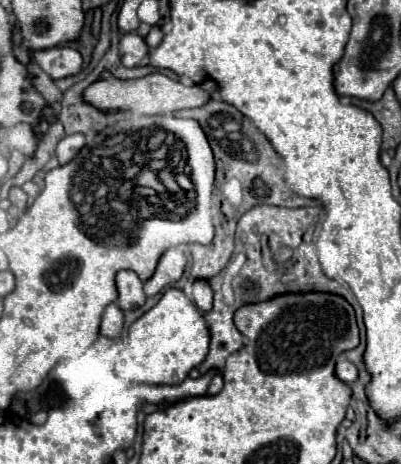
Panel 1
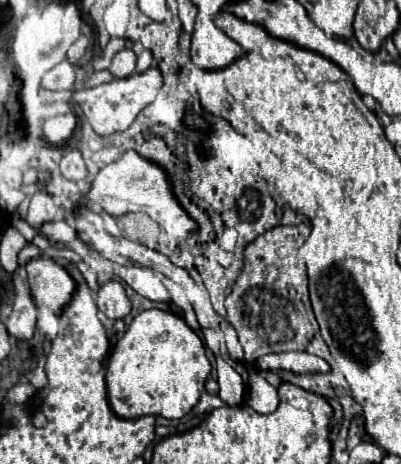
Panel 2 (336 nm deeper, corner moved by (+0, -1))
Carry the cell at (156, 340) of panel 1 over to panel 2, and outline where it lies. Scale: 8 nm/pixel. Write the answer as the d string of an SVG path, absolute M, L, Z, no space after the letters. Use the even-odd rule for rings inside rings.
M147 309L131 321L107 361L107 399L113 413L123 419L143 415L181 419L197 405L209 373L203 343L185 321L169 309Z

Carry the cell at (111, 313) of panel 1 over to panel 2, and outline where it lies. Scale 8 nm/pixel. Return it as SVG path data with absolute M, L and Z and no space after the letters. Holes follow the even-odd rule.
M117 279L107 281L97 289L95 303L99 311L103 311L109 319L123 319L131 311L131 299L125 291L125 285Z

